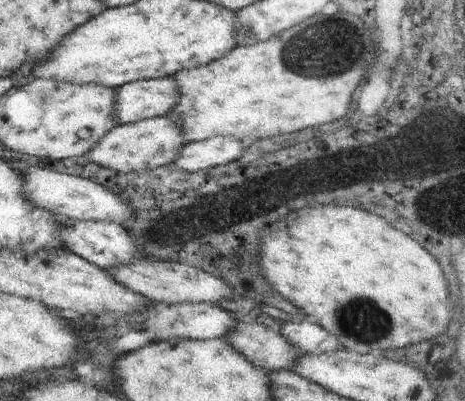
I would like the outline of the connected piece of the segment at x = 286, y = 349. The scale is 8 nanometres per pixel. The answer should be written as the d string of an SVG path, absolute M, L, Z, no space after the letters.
M237 319L234 329L225 336L251 364L270 373L292 370L298 350L276 329L256 323L255 319Z

